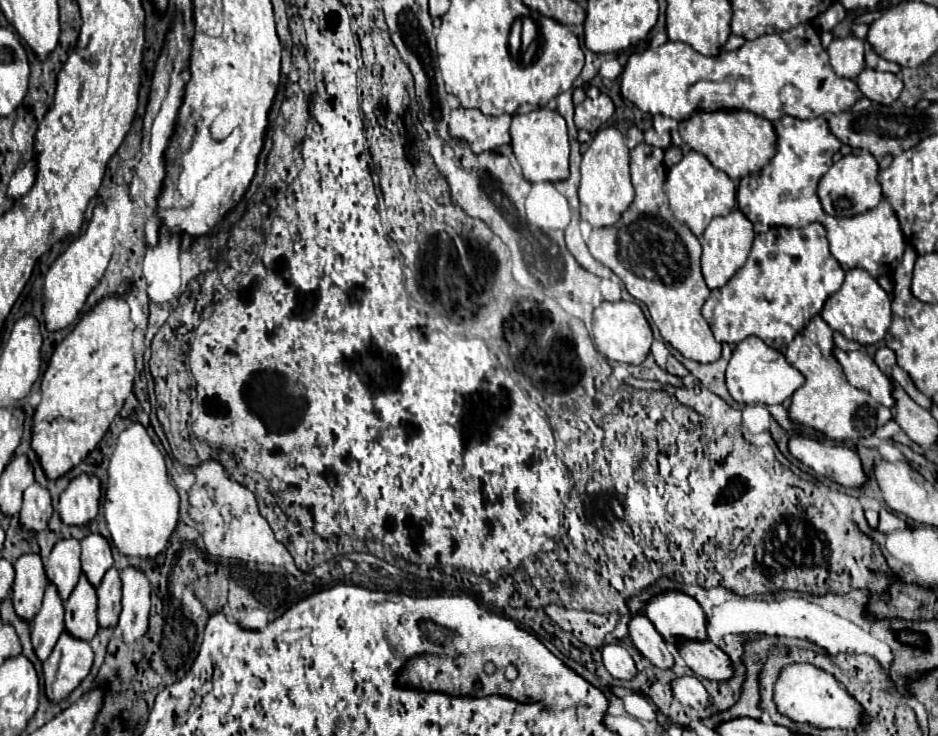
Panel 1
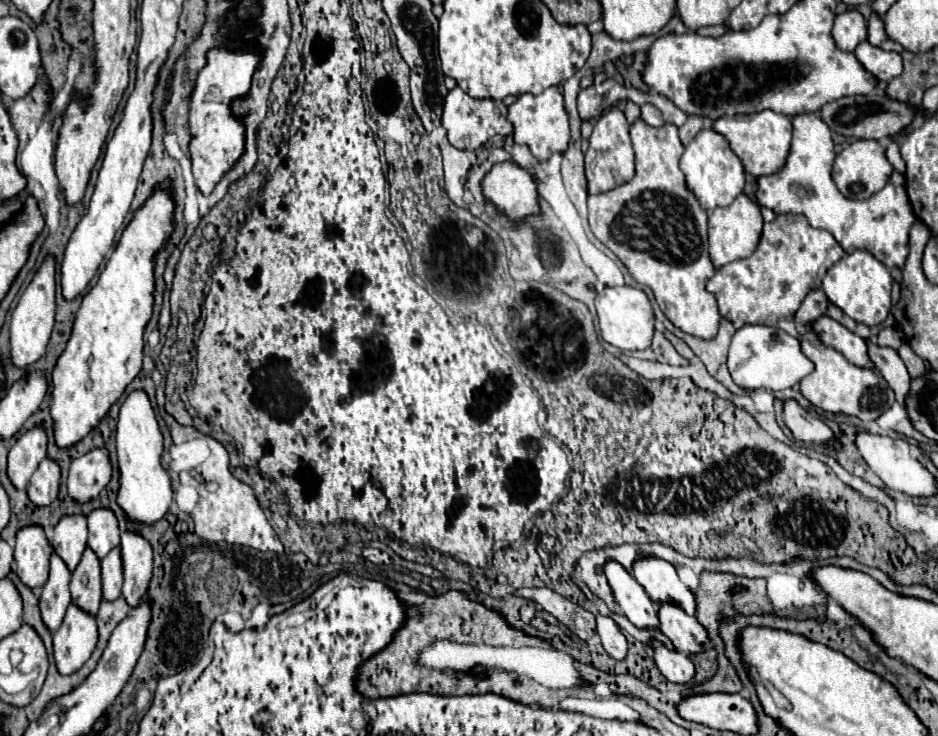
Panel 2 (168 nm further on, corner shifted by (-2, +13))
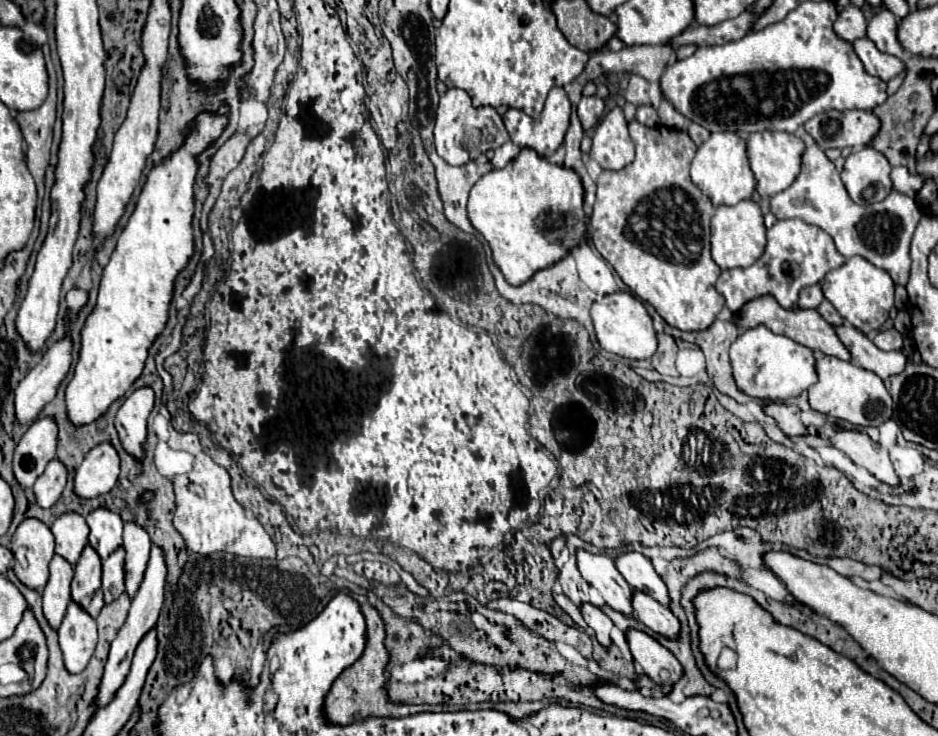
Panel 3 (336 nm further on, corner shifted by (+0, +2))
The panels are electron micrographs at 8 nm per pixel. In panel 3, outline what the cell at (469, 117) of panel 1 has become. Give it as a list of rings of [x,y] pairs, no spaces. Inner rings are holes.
[[[448,89],[436,109],[436,127],[434,127],[434,147],[438,155],[450,165],[464,165],[474,161],[480,153],[488,149],[498,149],[508,141],[506,127],[502,117],[494,107],[472,107],[470,95],[462,89]]]

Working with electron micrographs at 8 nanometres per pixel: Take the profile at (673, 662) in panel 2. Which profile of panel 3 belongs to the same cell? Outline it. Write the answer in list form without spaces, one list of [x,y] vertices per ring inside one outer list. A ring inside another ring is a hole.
[[[626,629],[626,641],[634,661],[656,685],[672,685],[680,681],[682,665],[654,637],[638,629]]]

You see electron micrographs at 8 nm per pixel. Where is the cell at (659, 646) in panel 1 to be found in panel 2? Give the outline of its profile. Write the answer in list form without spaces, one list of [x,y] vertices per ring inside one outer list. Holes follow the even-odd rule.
[[[606,562],[604,572],[614,592],[616,604],[620,606],[620,612],[636,628],[658,628],[660,622],[656,618],[656,604],[648,598],[634,576],[630,576],[618,562]]]

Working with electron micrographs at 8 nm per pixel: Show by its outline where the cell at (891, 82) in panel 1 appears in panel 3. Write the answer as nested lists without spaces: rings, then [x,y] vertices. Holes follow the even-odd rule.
[[[862,37],[862,39],[854,41],[852,45],[854,45],[860,61],[864,63],[866,73],[870,73],[874,77],[880,77],[882,81],[890,81],[892,77],[896,77],[898,73],[904,71],[904,63],[898,57],[878,51],[876,45],[868,37]]]

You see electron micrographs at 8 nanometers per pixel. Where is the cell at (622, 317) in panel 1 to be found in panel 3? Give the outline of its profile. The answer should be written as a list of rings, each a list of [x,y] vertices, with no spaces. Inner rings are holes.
[[[616,291],[612,295],[604,295],[592,303],[592,321],[596,329],[598,343],[604,351],[616,353],[626,359],[650,359],[656,353],[658,341],[656,331],[652,327],[652,317],[638,297],[628,291]]]

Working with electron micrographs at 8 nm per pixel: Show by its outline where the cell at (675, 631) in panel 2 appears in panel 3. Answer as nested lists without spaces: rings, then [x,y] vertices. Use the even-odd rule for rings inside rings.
[[[634,591],[632,593],[632,609],[634,609],[634,617],[640,619],[654,633],[660,633],[668,639],[678,637],[678,633],[680,633],[678,619],[672,615],[672,611],[668,607],[660,605],[650,595],[646,595],[642,591]]]

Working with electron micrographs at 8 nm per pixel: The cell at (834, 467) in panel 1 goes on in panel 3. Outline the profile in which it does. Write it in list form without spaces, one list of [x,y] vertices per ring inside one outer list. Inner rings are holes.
[[[768,403],[768,405],[764,405],[764,413],[768,417],[772,417],[788,437],[796,437],[796,435],[804,435],[806,433],[804,423],[800,421],[800,409],[796,405]]]

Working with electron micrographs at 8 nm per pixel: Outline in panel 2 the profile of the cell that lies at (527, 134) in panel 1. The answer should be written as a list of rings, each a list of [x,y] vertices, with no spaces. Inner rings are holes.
[[[556,86],[544,90],[542,94],[522,94],[512,106],[508,106],[508,120],[514,124],[514,142],[526,144],[530,152],[540,160],[546,162],[554,152],[564,154],[570,142],[570,128],[568,128],[568,114],[564,110],[562,94]]]

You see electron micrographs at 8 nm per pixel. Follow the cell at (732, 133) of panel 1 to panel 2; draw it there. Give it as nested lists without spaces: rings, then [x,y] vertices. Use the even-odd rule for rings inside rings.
[[[762,110],[754,114],[734,114],[734,116],[722,116],[712,122],[712,130],[722,134],[732,152],[740,158],[744,164],[744,170],[750,172],[752,176],[764,176],[764,174],[774,174],[784,166],[784,160],[790,150],[790,138],[792,138],[792,122],[788,116],[772,112],[772,110]]]

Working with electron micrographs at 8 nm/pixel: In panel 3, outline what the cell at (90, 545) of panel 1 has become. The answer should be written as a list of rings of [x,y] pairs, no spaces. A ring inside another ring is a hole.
[[[98,507],[88,513],[86,523],[90,527],[90,545],[102,559],[122,545],[124,521],[118,513]]]

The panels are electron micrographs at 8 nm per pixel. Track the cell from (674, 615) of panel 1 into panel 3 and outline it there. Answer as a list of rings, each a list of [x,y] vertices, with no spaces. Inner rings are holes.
[[[636,551],[620,553],[614,557],[614,565],[620,571],[620,575],[628,581],[630,587],[642,593],[648,593],[662,605],[668,605],[666,585],[660,579],[660,575],[654,571],[650,559],[646,559],[642,553],[636,553]]]

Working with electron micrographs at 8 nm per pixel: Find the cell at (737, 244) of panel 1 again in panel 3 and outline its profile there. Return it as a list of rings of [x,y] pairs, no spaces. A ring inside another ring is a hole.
[[[746,199],[738,205],[718,205],[712,217],[712,259],[720,269],[750,267],[766,247],[766,225],[758,203]]]

